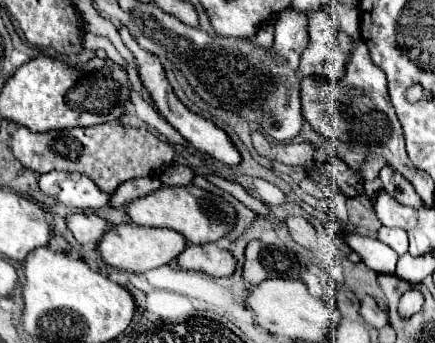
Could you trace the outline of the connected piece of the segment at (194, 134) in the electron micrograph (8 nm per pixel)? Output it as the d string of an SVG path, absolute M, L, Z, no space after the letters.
M120 29L120 35L122 35L124 45L132 51L132 55L134 55L134 59L136 59L140 83L142 83L144 89L150 93L150 99L152 99L152 103L154 103L154 109L156 109L194 149L198 149L200 153L210 155L212 159L220 161L222 165L236 167L236 165L240 163L240 153L238 153L236 147L228 141L228 135L226 135L222 129L218 129L212 121L206 121L204 117L194 115L192 111L188 111L188 109L178 101L178 97L174 95L174 91L172 91L172 87L170 87L170 83L168 83L168 79L166 79L166 75L164 75L164 67L162 67L162 63L160 63L160 59L158 59L156 55L152 55L152 53L148 53L148 51L140 49L138 43L130 37L130 33L128 33L126 29Z

